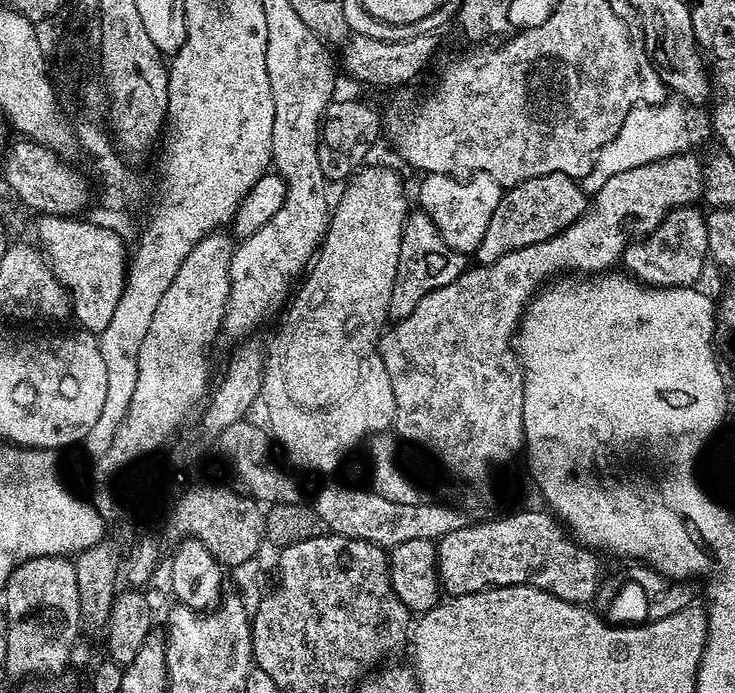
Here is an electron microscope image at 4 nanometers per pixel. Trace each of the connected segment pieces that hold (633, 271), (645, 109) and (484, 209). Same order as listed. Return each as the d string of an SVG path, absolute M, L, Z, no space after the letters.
M696 206L675 208L650 235L629 244L622 257L627 275L654 288L685 289L695 285L704 272L704 263L710 260L706 216L698 209Z
M646 104L637 106L626 114L618 134L602 146L602 150L592 163L590 174L582 178L585 193L594 194L614 174L622 174L622 170L634 170L634 166L646 166L650 162L665 160L671 156L679 156L681 152L689 151L688 116L676 104Z
M428 174L423 179L419 207L435 222L442 239L454 250L465 254L475 253L500 201L501 185L484 178L469 179L472 180L469 184L448 184L449 177L444 174Z

